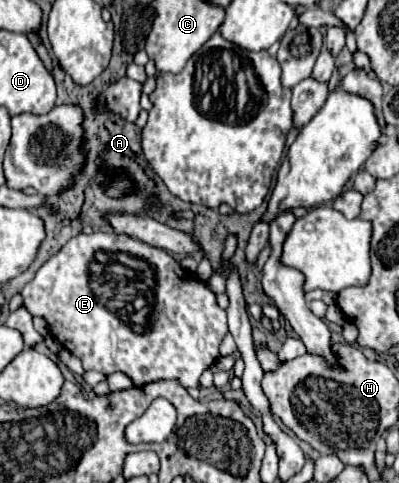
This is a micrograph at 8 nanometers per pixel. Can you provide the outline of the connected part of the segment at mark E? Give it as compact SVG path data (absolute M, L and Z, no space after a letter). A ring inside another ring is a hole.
M79 233L77 237L73 237L69 243L65 243L61 247L61 251L57 251L37 273L35 277L25 285L25 289L21 291L23 299L25 299L25 309L31 315L41 315L47 325L49 325L49 333L73 355L77 355L83 363L85 369L95 369L103 375L113 375L117 371L125 373L135 385L145 385L151 381L159 381L159 379L175 379L181 387L191 389L191 387L199 387L199 377L205 369L209 369L213 365L213 359L219 357L219 345L227 333L227 313L217 305L213 291L207 289L207 285L203 285L199 279L195 279L191 273L183 271L181 265L163 249L151 247L147 243L139 243L137 239L131 239L129 235L119 235L119 233L93 233L93 235L85 235ZM123 367L143 367L143 371L123 371Z

